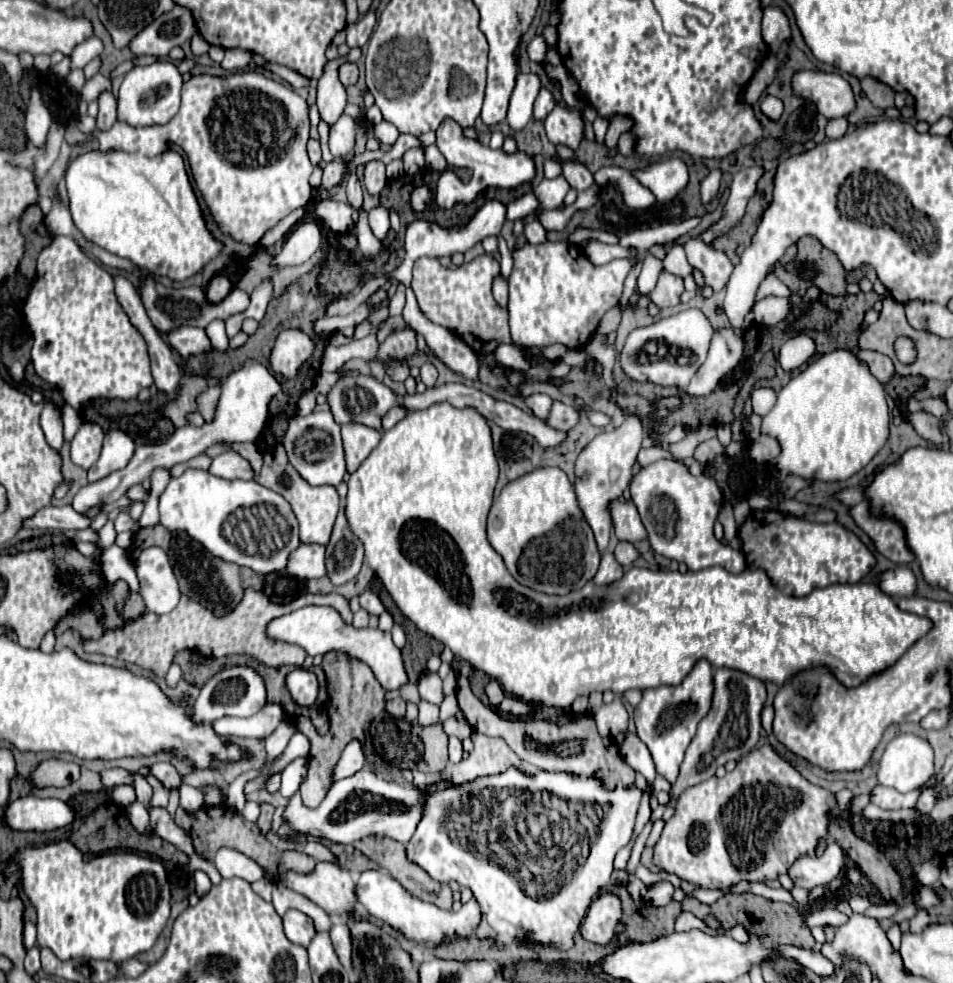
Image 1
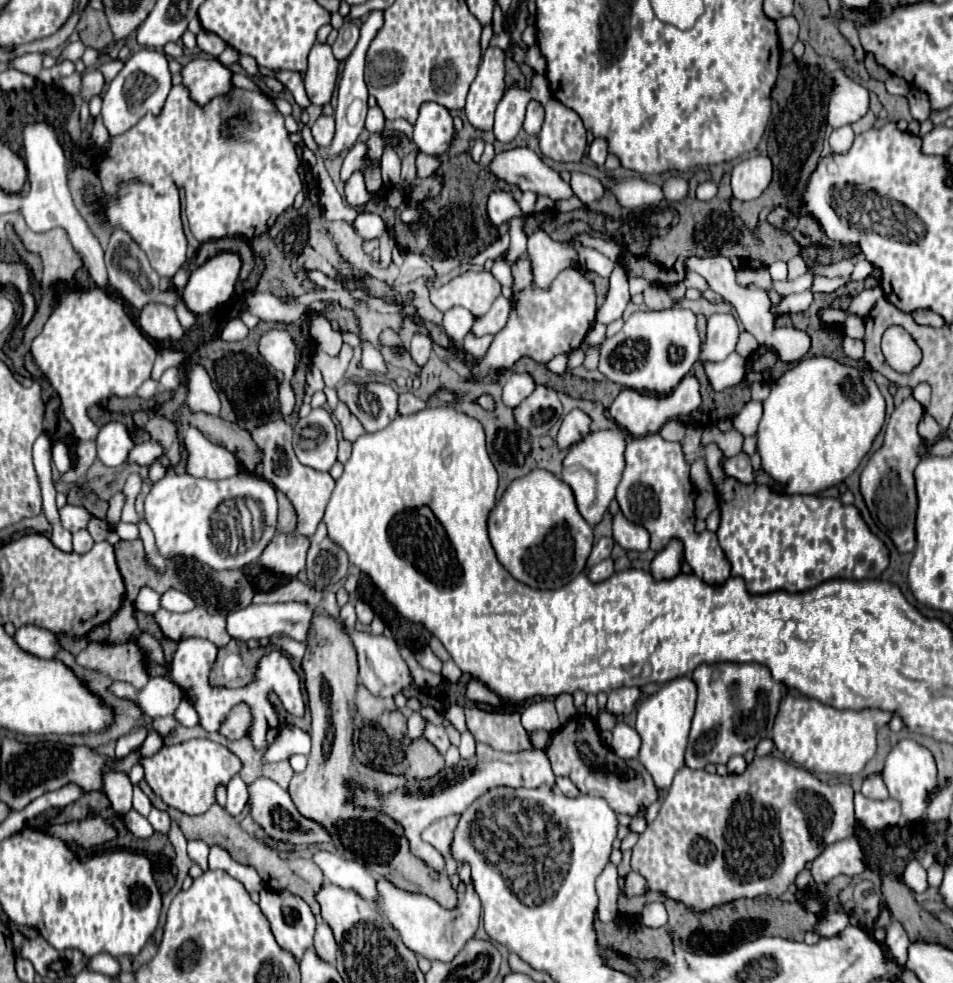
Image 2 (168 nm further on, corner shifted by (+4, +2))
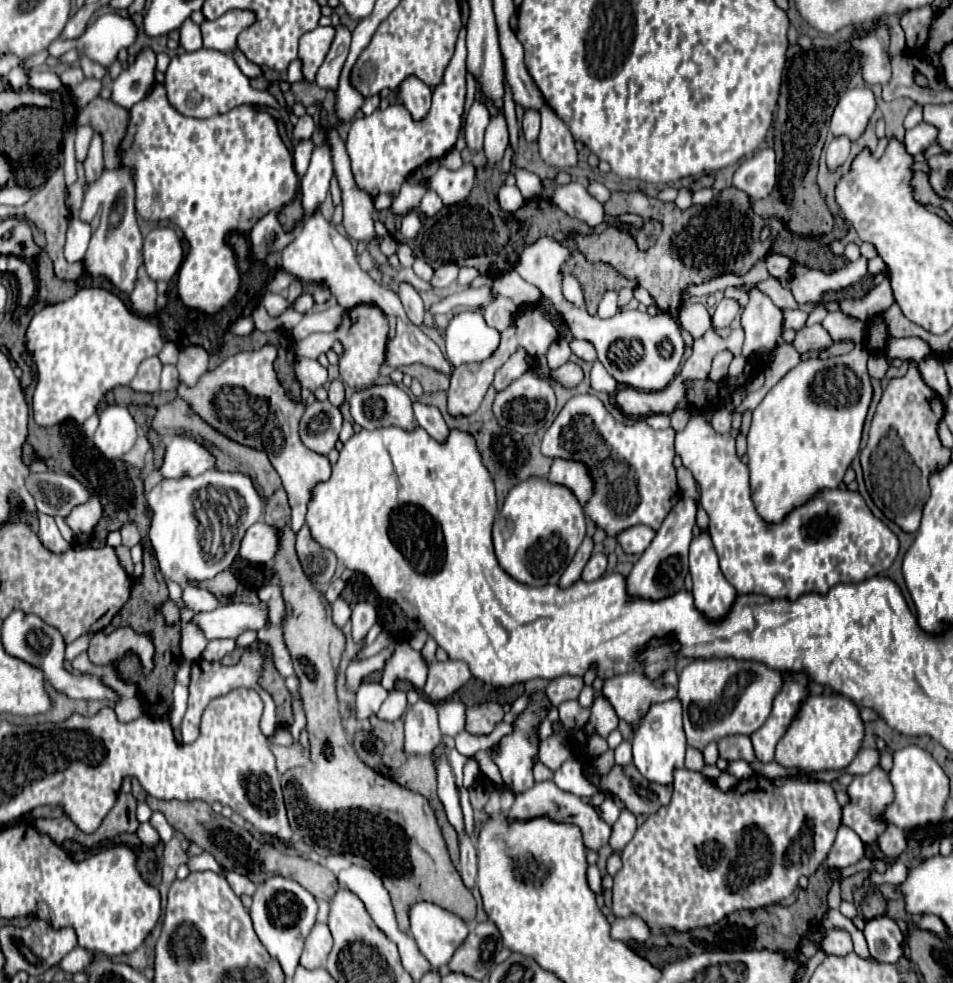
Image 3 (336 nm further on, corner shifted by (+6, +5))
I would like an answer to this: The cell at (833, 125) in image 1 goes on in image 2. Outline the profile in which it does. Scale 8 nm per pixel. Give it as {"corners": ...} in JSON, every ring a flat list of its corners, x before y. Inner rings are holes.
{"corners":[[841,126,841,128,835,128,829,136,829,144,831,144,831,150,833,152,847,152,853,144,853,130,851,126]]}

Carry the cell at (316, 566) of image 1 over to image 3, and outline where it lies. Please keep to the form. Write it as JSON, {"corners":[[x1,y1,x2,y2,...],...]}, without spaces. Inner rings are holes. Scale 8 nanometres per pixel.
{"corners":[[265,521,253,523,239,547,239,555,251,563,271,563,271,557,275,557,275,549,279,547,279,537,275,537,275,529,265,525]]}

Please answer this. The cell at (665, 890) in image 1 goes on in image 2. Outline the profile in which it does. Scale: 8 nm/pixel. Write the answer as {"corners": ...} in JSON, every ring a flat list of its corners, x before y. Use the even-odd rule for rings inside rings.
{"corners":[[631,872,627,878,625,878,625,894,631,898,631,896,639,896,639,894,647,894,649,892,649,884,647,880,637,874,637,872]]}

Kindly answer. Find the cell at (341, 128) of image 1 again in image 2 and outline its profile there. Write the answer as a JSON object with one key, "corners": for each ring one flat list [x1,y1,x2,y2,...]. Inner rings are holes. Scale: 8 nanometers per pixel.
{"corners":[[319,116,317,122,311,128,311,134,313,134,317,146,321,146,321,148,331,146,333,136,335,136,335,120,333,120,333,116]]}

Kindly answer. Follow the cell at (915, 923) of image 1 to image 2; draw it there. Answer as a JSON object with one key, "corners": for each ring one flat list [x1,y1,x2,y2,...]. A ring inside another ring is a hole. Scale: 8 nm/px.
{"corners":[[897,920,891,922,891,926,887,928,887,938,885,938,883,946,889,950,889,954,893,956,893,960,897,960,897,964,905,966,909,938,907,938,907,932,905,932,905,928,903,928,901,922,897,922]]}

